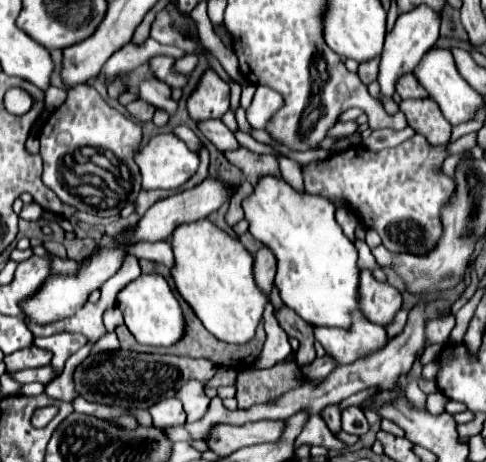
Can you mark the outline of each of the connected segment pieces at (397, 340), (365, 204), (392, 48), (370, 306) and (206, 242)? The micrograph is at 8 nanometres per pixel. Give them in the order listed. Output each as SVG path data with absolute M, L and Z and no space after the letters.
M437 301L433 305L417 305L411 313L409 313L409 321L403 329L401 335L393 337L389 341L389 345L385 345L387 349L381 349L381 353L373 353L373 357L365 357L365 361L357 361L353 365L339 365L335 371L329 373L329 377L325 377L321 381L321 385L303 385L299 389L293 389L285 395L281 395L277 401L273 403L267 403L267 405L255 405L251 409L245 409L245 411L229 411L223 407L221 399L219 397L213 397L211 399L211 405L205 413L205 417L201 421L195 421L195 423L187 423L187 431L191 433L193 439L205 439L211 425L213 423L231 423L231 425L243 425L243 423L249 423L249 421L259 421L259 419L287 419L291 417L293 413L301 411L301 409L307 409L311 415L319 413L325 405L329 403L341 403L343 399L351 397L353 393L359 393L367 387L381 387L381 389L389 389L389 391L401 391L399 387L399 379L411 369L413 361L415 361L415 355L417 351L423 347L425 343L425 335L423 335L423 325L425 325L425 319L431 319L431 317L439 317L443 315L445 311L449 311L449 307L443 303L443 301Z
M415 135L393 149L377 153L363 145L351 145L327 159L301 165L301 173L307 193L343 199L367 229L379 233L389 251L425 255L441 237L439 213L455 189L453 179L441 173L447 157L449 145L429 145L425 137Z
M419 5L417 9L409 13L401 13L395 21L395 27L385 37L385 51L381 53L381 65L379 65L379 85L381 93L391 97L395 93L395 83L403 73L411 73L415 65L421 61L421 57L435 45L439 39L439 27L441 27L441 15L427 5Z
M367 269L361 271L357 293L361 293L361 313L377 325L391 323L395 313L401 309L399 291L387 283L379 283Z
M209 219L179 225L171 235L175 265L171 275L181 297L193 307L209 333L227 343L247 343L263 317L267 297L253 279L253 257L229 233L213 225Z

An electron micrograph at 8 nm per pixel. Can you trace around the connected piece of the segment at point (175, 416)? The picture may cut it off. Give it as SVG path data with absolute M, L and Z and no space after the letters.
M179 399L157 401L157 405L149 407L149 413L153 417L153 425L157 425L157 427L171 427L171 425L185 423L185 411L183 411L183 405Z

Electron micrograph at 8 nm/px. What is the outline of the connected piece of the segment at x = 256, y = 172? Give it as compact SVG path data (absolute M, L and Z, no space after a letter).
M245 147L233 149L231 153L223 153L223 155L227 157L229 163L239 167L243 171L245 179L251 181L253 185L263 175L279 175L279 165L273 155L257 155Z

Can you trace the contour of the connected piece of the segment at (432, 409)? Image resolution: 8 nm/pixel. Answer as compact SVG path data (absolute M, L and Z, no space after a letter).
M431 393L429 397L427 397L427 411L429 413L433 413L433 415L439 415L439 413L443 413L445 411L445 403L447 403L449 399L443 395L443 393Z

